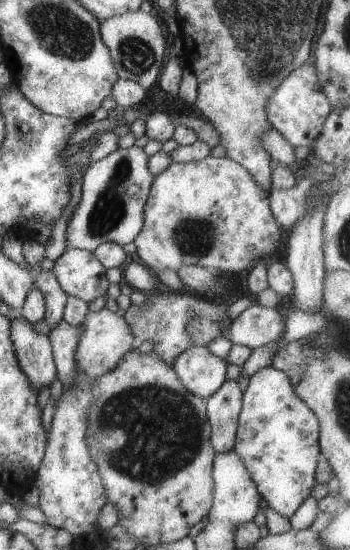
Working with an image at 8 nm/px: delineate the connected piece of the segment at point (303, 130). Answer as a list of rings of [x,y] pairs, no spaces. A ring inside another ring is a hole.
[[[309,60],[283,79],[265,106],[265,113],[272,128],[276,129],[293,147],[310,147],[314,137],[317,137],[322,130],[322,125],[330,111],[330,102],[321,91],[315,64]]]

